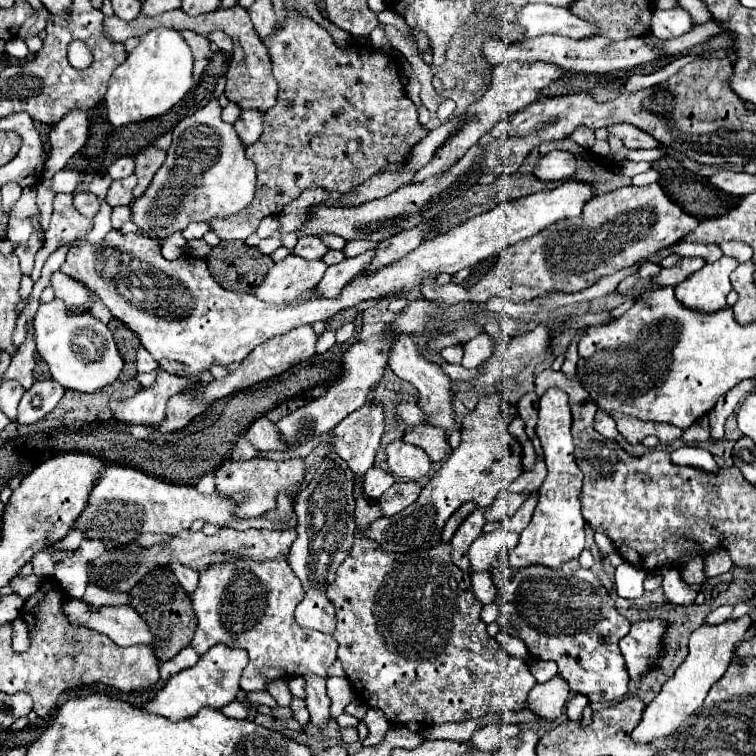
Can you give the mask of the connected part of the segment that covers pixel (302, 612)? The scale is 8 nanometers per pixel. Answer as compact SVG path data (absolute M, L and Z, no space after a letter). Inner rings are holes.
M330 448L326 460L318 468L316 476L298 492L296 516L298 516L298 538L290 548L290 568L300 578L304 588L304 600L296 606L296 622L302 628L312 628L320 632L334 632L336 610L326 598L328 586L334 582L336 568L344 562L346 554L354 544L354 476L344 460Z

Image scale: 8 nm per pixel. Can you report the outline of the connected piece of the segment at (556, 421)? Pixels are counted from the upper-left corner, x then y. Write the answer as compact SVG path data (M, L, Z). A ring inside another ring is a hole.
M550 388L538 402L538 424L536 434L540 436L544 462L548 468L548 476L540 486L538 504L532 516L532 522L520 534L518 546L510 552L510 564L514 568L524 568L530 564L544 564L558 568L562 562L578 558L584 550L584 518L580 514L580 488L582 488L582 470L574 460L574 442L572 442L572 414L568 396L558 390Z

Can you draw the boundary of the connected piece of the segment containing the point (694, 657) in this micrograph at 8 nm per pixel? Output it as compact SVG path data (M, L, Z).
M744 616L736 622L724 622L718 626L700 626L698 630L694 630L690 634L690 654L686 662L682 662L676 674L662 686L658 696L646 706L642 714L642 722L634 728L632 738L636 742L646 744L650 740L666 738L678 732L678 728L688 720L688 716L692 716L696 708L702 706L708 690L726 674L726 668L734 656L734 650L742 640L742 636L746 634L748 626L750 626L750 620L748 616Z

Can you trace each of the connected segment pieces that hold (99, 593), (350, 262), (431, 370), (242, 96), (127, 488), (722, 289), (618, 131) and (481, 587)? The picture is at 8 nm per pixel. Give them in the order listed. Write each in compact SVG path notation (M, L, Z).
M88 584L84 596L82 596L82 602L86 602L88 606L102 606L102 604L128 604L130 598L128 594L124 592L110 592L110 590L104 590L100 586L94 586L94 584Z
M366 250L356 258L346 258L340 264L330 266L317 286L314 296L337 298L341 289L358 274L358 270L366 268L374 258L374 250Z
M396 338L392 342L392 350L390 350L390 368L392 372L398 376L398 378L404 378L408 382L412 382L418 392L420 392L420 402L422 402L422 408L426 410L426 414L430 414L430 424L442 428L442 430L448 430L456 424L456 418L454 418L454 404L452 404L452 398L450 398L450 384L452 380L440 370L438 364L426 360L422 356L422 352L416 348L414 340L412 338Z
M238 4L232 6L232 8L220 8L220 10L200 14L200 16L194 16L194 18L188 16L186 12L182 12L180 8L164 12L160 16L142 16L140 14L140 18L134 18L130 22L112 16L112 18L104 20L104 26L106 26L106 34L110 34L110 38L116 40L116 42L126 42L128 38L144 36L146 32L150 32L154 28L162 28L162 26L172 28L172 30L192 30L192 32L198 32L198 34L208 34L212 30L222 30L222 32L230 34L232 40L234 40L234 52L232 52L232 60L230 60L228 72L226 72L226 88L224 88L226 98L230 102L238 104L242 110L256 108L260 112L268 112L276 102L276 80L272 76L272 62L270 62L268 50L262 44L262 40L258 38L258 34L254 32L248 12Z
M106 464L102 478L98 478L98 482L94 482L94 490L90 490L86 510L82 510L72 530L86 534L84 538L88 540L102 540L106 546L114 548L118 544L132 542L144 532L174 536L180 530L186 530L198 518L222 526L226 520L236 518L234 506L234 498L224 500L218 494L204 496L194 486L164 482L130 466Z
M722 256L720 260L706 264L702 270L696 270L686 282L676 286L676 298L700 312L714 312L726 308L726 296L732 290L730 274L736 270L738 260Z
M614 124L608 130L610 130L610 134L618 136L624 142L624 148L638 150L638 148L656 148L658 146L658 142L650 134L646 134L644 130L632 126L632 124Z
M474 572L472 574L472 590L480 604L492 604L496 598L496 586L490 578L490 572Z

